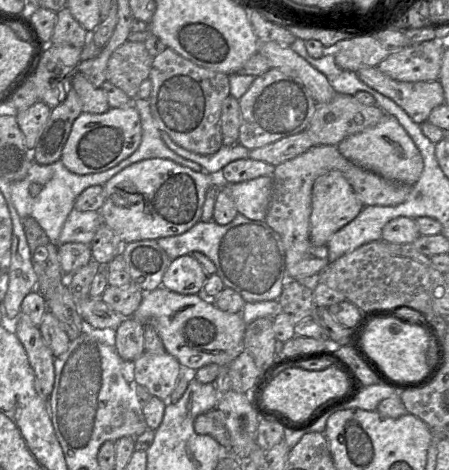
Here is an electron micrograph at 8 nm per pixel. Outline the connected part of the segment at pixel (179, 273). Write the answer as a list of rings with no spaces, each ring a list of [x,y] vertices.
[[[183,255],[171,262],[161,286],[178,294],[199,294],[207,278],[204,268],[192,255]]]

